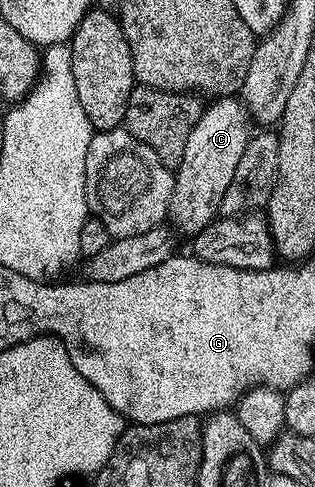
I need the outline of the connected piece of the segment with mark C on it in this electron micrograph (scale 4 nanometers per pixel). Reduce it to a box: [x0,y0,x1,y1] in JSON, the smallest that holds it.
[168,97,252,237]

